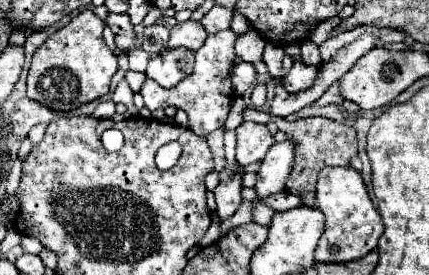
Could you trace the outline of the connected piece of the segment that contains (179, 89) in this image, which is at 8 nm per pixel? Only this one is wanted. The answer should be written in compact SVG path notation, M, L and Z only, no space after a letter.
M224 30L214 36L208 36L204 46L194 54L196 56L194 71L188 78L184 78L178 86L174 86L174 90L166 90L148 78L140 90L140 94L144 96L146 108L148 110L158 110L158 108L166 108L166 106L182 108L188 116L190 130L194 130L200 136L208 136L216 128L222 128L228 118L230 104L232 104L230 68L236 58L234 40L236 40L236 34L232 30Z

